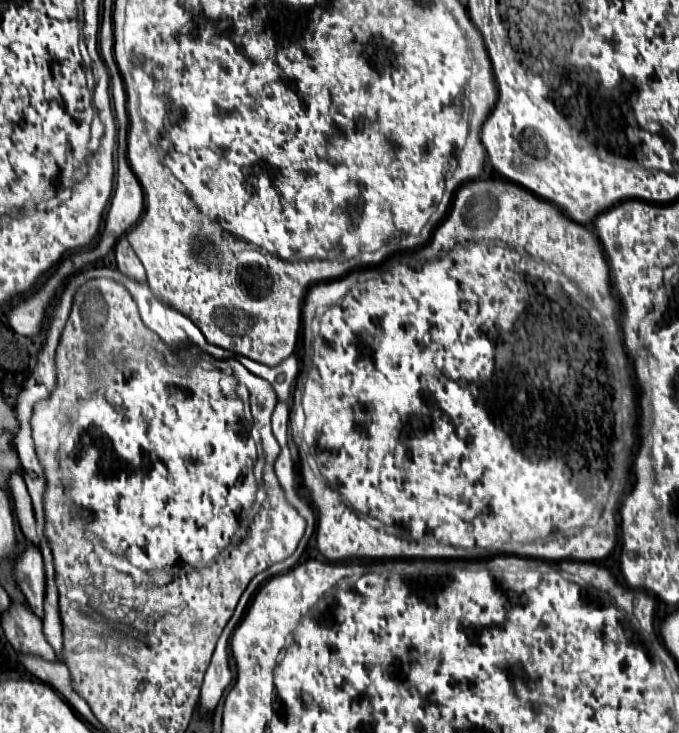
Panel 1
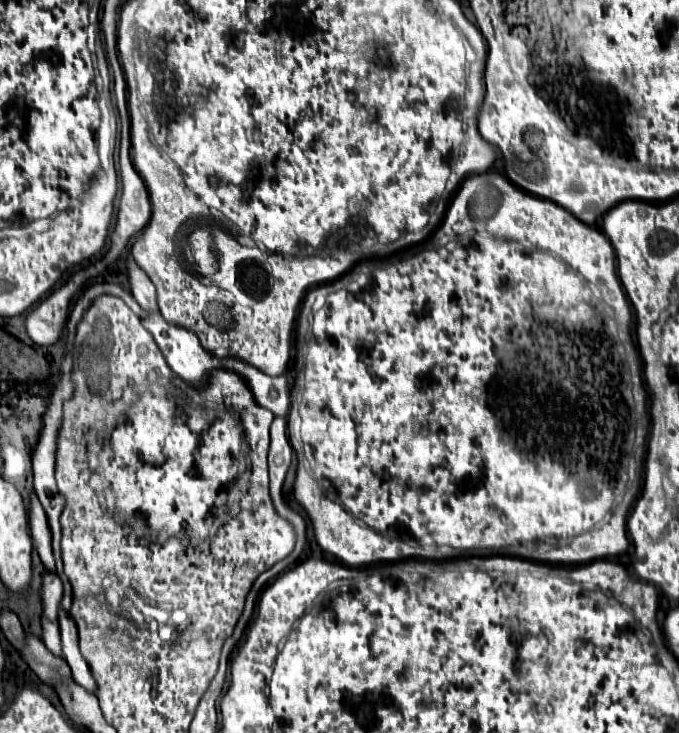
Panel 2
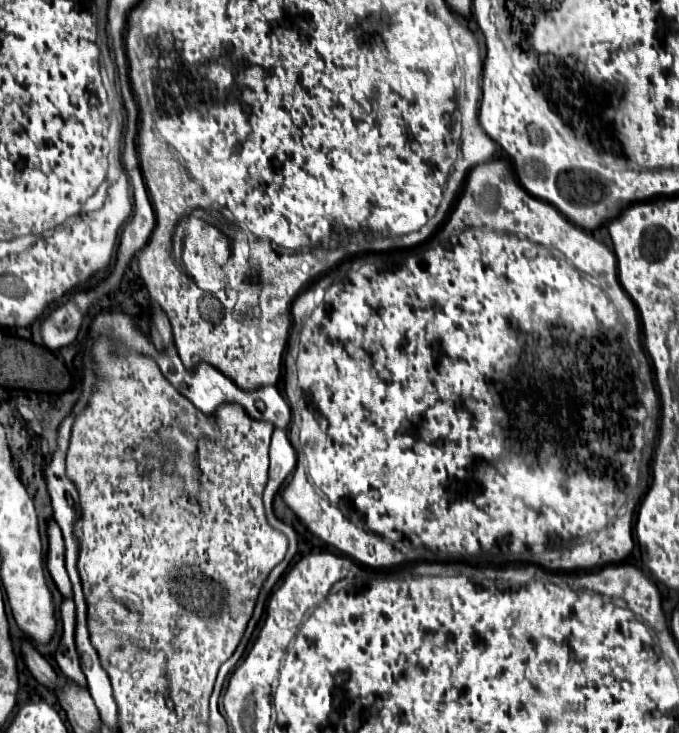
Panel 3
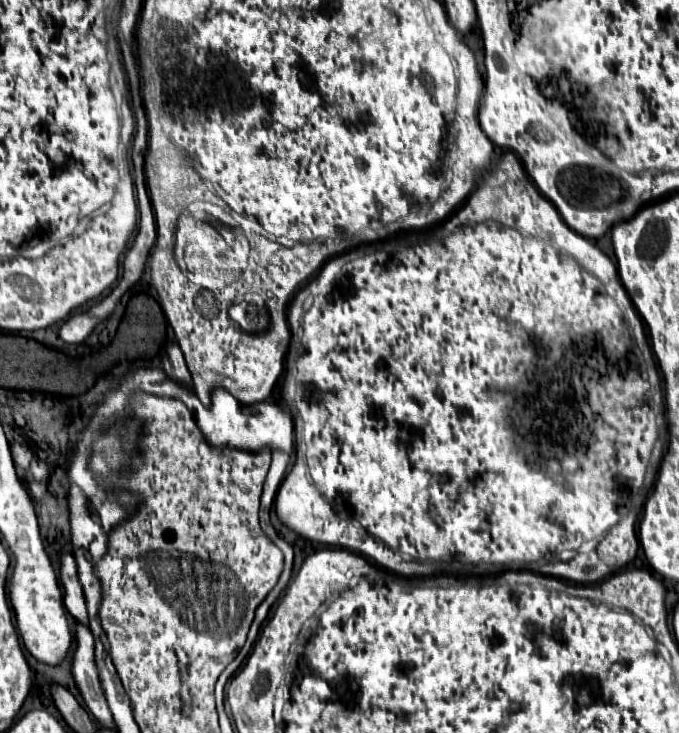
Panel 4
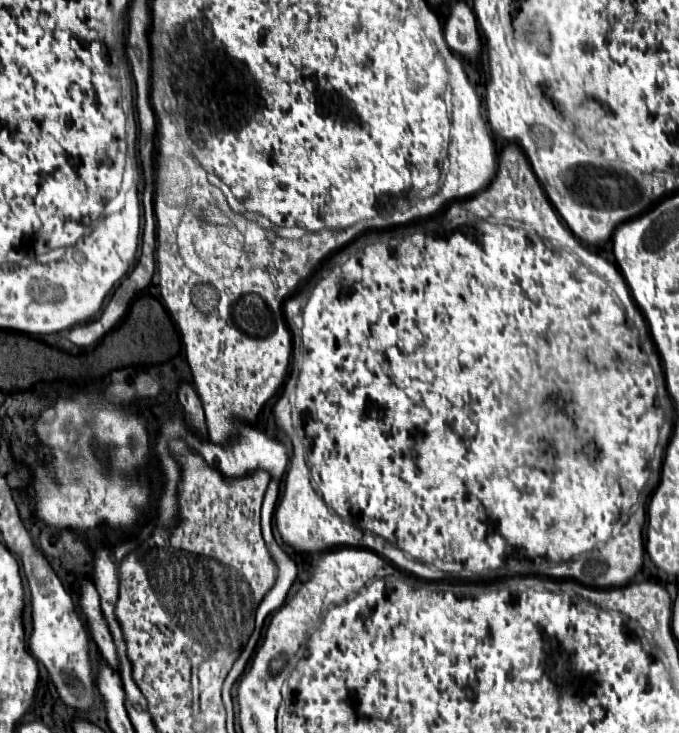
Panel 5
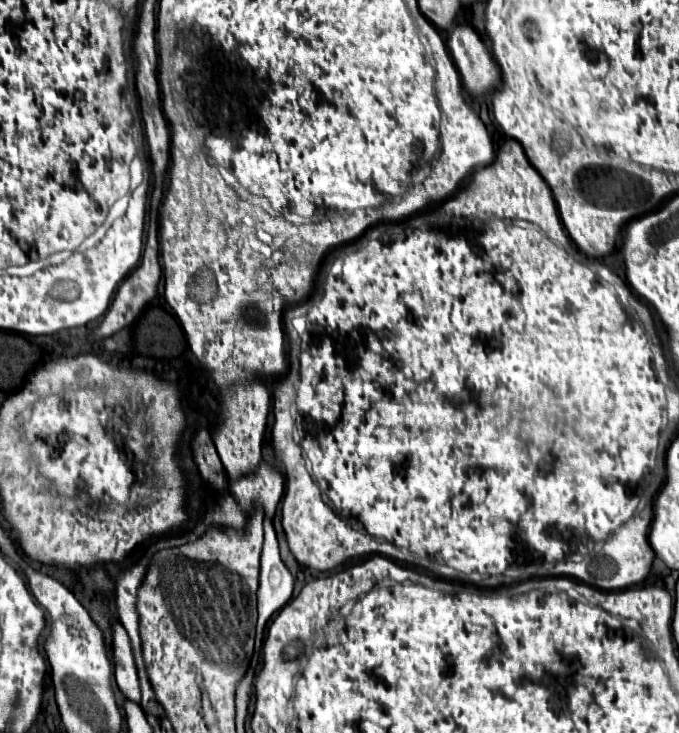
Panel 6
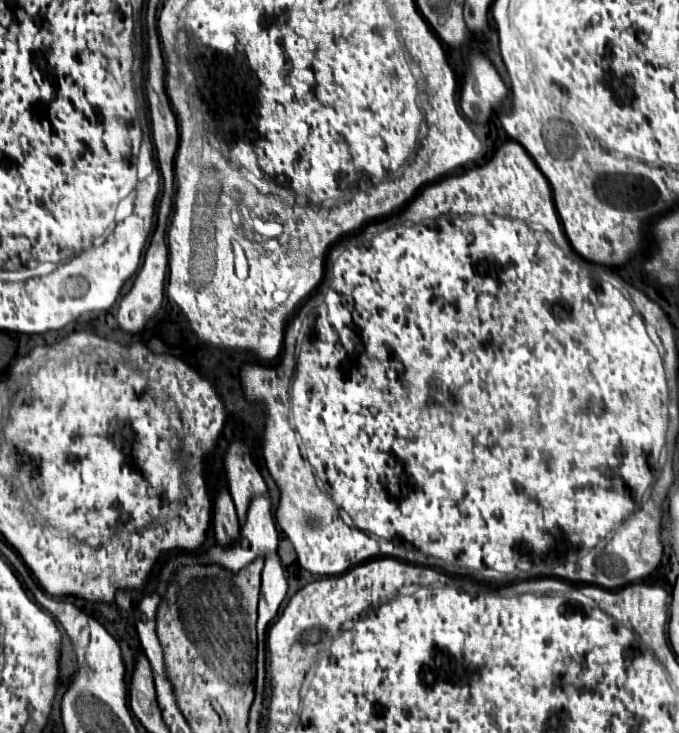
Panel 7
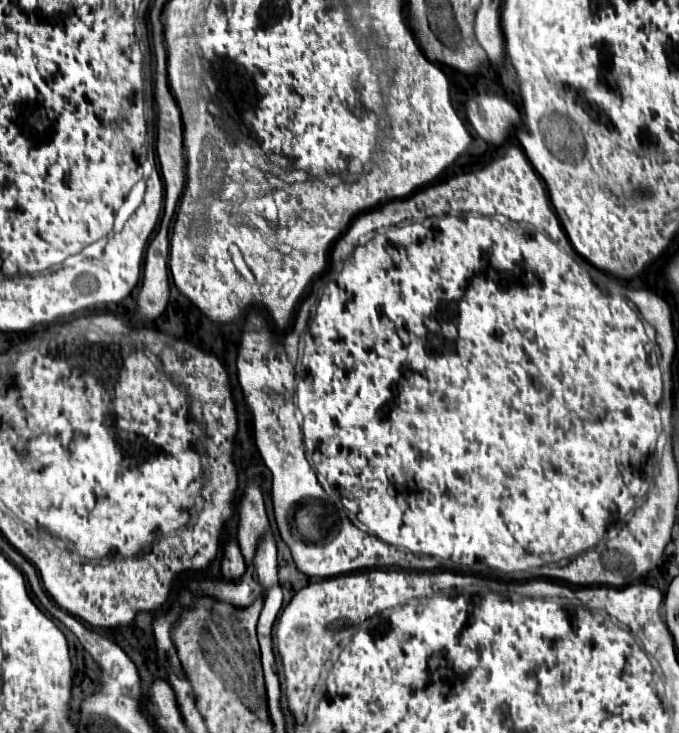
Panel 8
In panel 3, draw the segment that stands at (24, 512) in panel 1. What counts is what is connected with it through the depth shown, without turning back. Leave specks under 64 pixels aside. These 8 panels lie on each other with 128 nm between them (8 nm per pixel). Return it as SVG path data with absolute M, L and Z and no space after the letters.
M50 518L48 520L48 556L46 556L46 566L50 576L54 578L58 590L62 596L72 596L72 584L68 580L66 568L64 568L64 540L58 524Z

